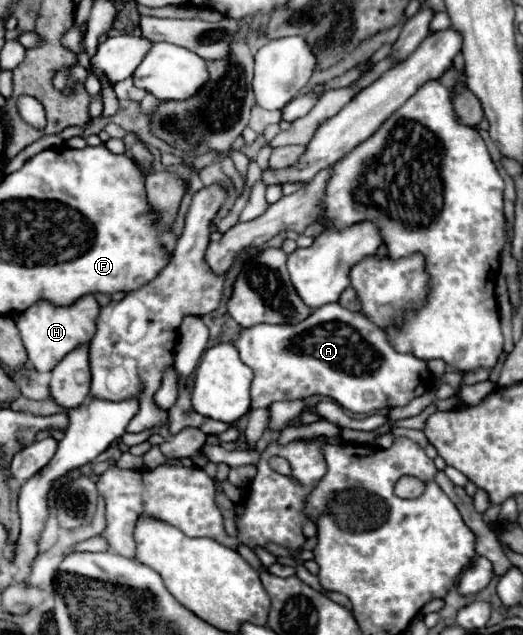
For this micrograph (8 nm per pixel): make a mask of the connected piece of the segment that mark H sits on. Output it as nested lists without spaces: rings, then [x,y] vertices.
[[[93,295],[81,297],[71,307],[55,307],[47,301],[37,301],[35,305],[31,305],[27,311],[19,315],[19,321],[17,321],[31,365],[37,371],[53,371],[55,363],[59,363],[75,347],[89,345],[95,335],[97,317],[99,317],[99,305]]]

